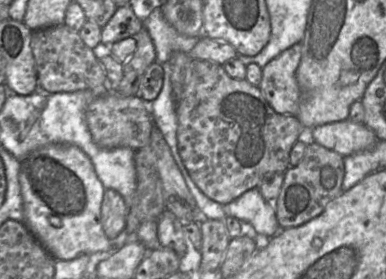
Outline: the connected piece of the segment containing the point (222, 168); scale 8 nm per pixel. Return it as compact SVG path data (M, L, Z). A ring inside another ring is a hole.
M193 59L188 65L177 98L178 152L195 185L211 200L228 204L244 192L257 188L270 173L282 173L290 167L290 151L307 130L294 115L275 112L260 89L246 79L230 77L223 66L208 60Z

